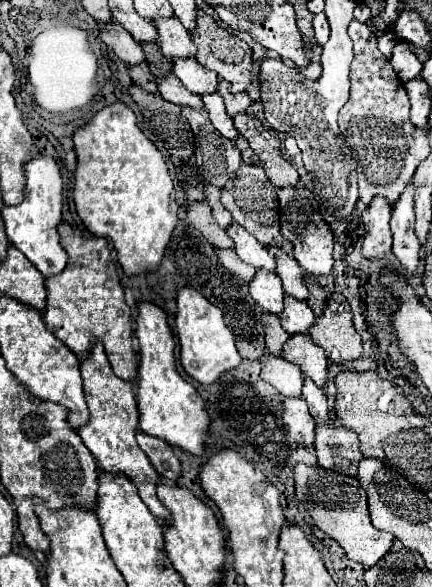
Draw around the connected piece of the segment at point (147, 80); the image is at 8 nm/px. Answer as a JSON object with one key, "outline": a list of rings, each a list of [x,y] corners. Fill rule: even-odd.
{"outline":[[[144,61],[142,65],[134,65],[134,67],[130,67],[130,69],[128,69],[128,73],[130,73],[130,77],[132,77],[134,85],[142,87],[144,91],[158,93],[158,83],[154,81],[154,77],[152,77],[150,67],[148,67],[148,63],[146,63],[146,61]]]}

